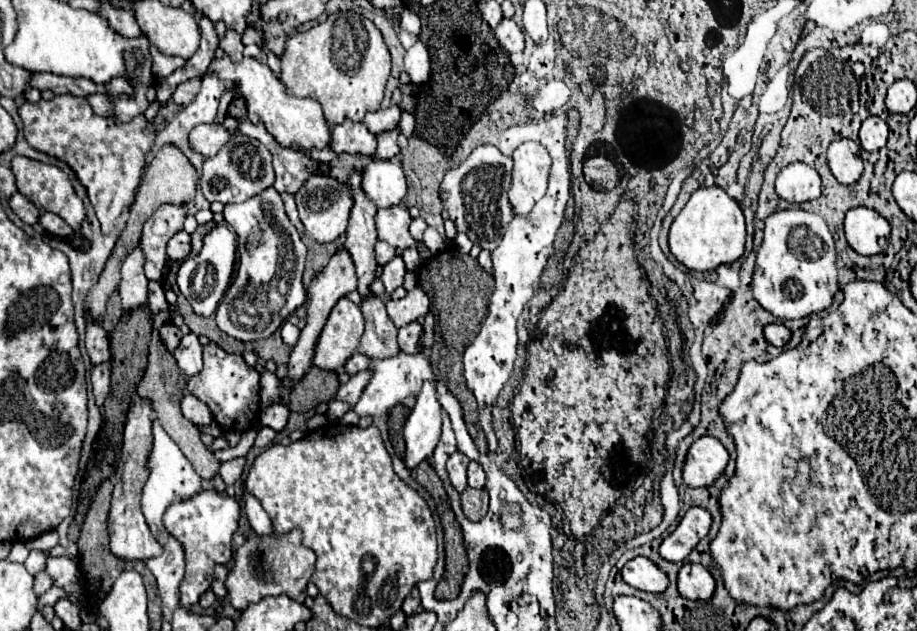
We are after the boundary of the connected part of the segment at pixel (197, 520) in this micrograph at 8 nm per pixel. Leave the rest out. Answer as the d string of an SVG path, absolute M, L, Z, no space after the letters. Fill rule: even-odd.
M204 490L190 500L182 500L172 504L164 514L164 528L170 536L174 536L186 552L186 574L180 584L180 606L190 610L198 604L200 596L212 584L212 568L214 564L228 564L232 560L232 534L238 528L240 504L214 490Z

